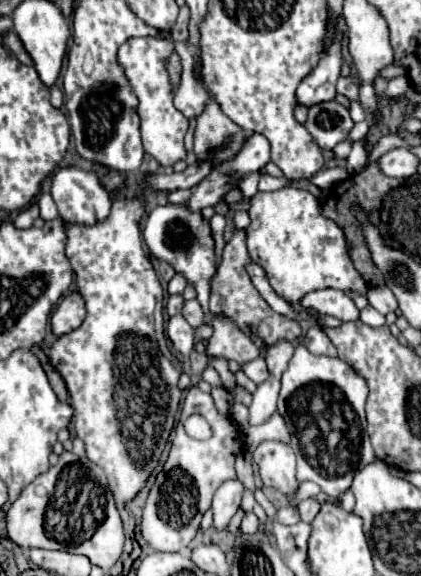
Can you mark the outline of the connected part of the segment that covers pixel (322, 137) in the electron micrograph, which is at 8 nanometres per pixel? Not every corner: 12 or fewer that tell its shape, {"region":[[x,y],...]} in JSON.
{"region":[[337,101],[309,107],[303,127],[331,151],[353,129],[349,111]]}

